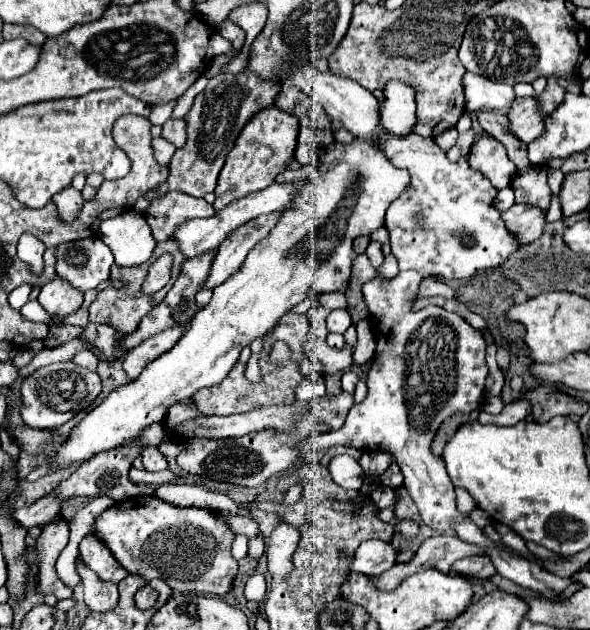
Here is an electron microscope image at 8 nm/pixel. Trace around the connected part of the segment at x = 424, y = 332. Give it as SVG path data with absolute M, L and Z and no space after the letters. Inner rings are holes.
M407 270L407 272L399 272L397 278L389 280L389 282L381 282L379 278L373 278L371 282L363 284L363 296L365 296L365 304L369 308L369 314L377 320L375 328L377 328L377 350L373 356L373 364L369 370L369 378L367 378L367 398L361 404L355 404L347 416L347 422L341 430L337 432L329 432L329 434L321 434L317 440L317 448L329 448L335 444L351 444L357 450L379 450L379 448L387 448L395 454L397 464L405 476L405 488L411 494L413 502L419 508L419 514L423 518L423 522L427 526L431 526L437 532L443 534L457 534L459 538L463 538L465 542L477 544L481 548L487 550L493 566L497 568L497 572L509 580L513 580L517 586L529 588L537 594L541 594L547 602L559 602L563 590L574 584L574 580L569 578L559 578L553 576L549 572L545 572L543 568L539 568L537 562L531 562L523 556L513 556L509 554L509 550L499 550L495 546L495 542L491 542L481 528L477 528L467 514L461 514L455 508L455 488L451 484L451 478L445 470L445 464L441 458L431 454L431 442L433 436L439 428L439 424L451 416L453 412L471 412L477 410L481 406L483 400L483 390L485 390L485 378L487 378L487 362L485 362L485 340L483 336L471 328L461 316L451 314L447 310L443 310L441 306L429 306L423 308L419 312L413 312L413 298L415 292L421 284L421 276L415 274L415 270Z

